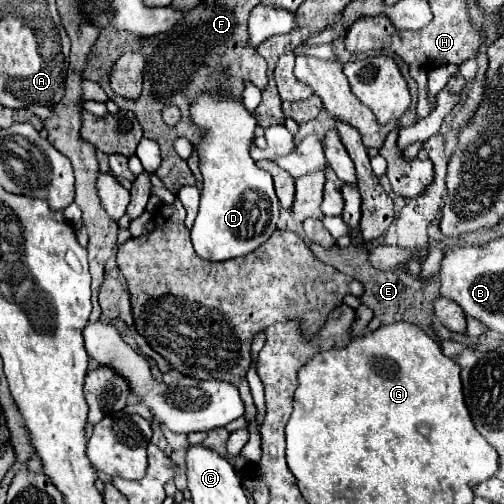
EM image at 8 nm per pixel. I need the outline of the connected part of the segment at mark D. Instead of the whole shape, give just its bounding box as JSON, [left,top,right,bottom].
[190,94,280,262]

